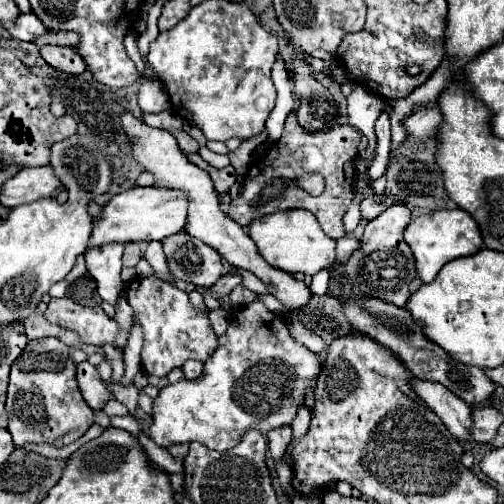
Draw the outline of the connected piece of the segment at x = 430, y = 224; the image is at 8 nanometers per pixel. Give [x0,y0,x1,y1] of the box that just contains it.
[405,209,483,283]

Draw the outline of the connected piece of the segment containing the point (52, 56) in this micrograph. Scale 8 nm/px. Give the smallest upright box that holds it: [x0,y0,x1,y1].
[41,45,85,75]

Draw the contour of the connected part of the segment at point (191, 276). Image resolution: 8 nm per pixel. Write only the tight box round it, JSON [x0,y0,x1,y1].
[163,233,223,287]

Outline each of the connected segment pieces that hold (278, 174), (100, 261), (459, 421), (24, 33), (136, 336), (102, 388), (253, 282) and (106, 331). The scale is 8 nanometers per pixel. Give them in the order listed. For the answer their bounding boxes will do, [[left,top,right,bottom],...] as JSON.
[[229,113,359,239],[85,243,123,305],[409,377,473,445],[1,13,47,41],[123,321,143,383],[77,361,113,411],[237,269,267,295],[45,299,117,347]]

